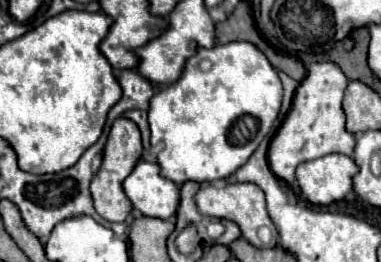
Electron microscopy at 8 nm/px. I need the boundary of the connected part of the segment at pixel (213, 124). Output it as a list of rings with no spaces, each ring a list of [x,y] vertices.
[[[230,42],[216,44],[212,48],[198,50],[196,56],[188,58],[180,78],[158,90],[150,100],[148,124],[152,132],[152,152],[156,154],[156,162],[160,166],[160,174],[178,186],[194,180],[198,184],[224,180],[234,174],[258,148],[272,122],[278,116],[282,102],[282,84],[266,60],[266,56],[250,42]]]

